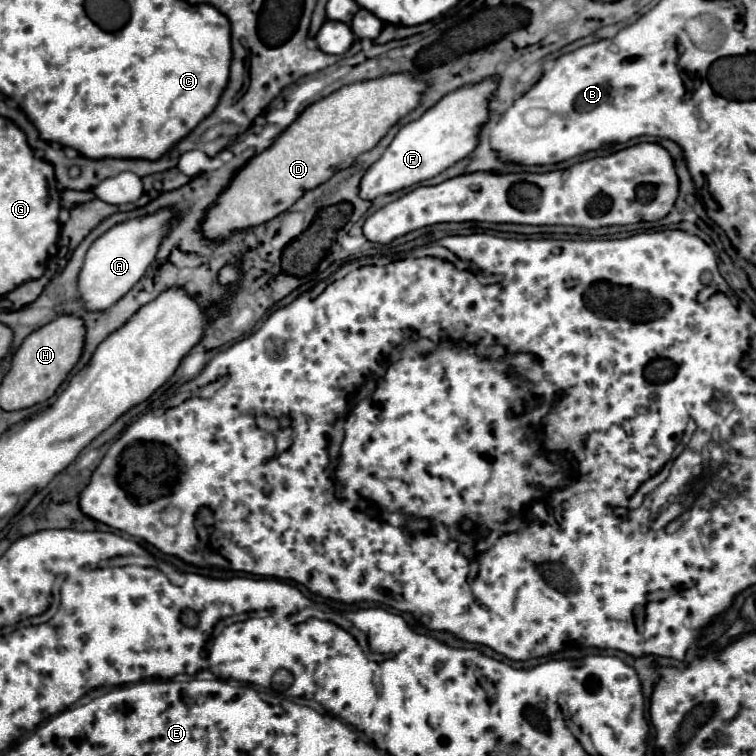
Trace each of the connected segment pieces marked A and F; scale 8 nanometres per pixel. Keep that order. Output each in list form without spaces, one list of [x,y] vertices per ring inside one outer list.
[[[160,209],[154,215],[124,221],[92,243],[78,275],[78,301],[86,307],[86,311],[104,311],[112,307],[122,295],[126,295],[126,291],[130,291],[130,287],[154,261],[160,241],[168,233],[172,219],[172,209]]]
[[[484,79],[478,85],[456,89],[448,93],[438,105],[428,109],[420,119],[402,125],[384,155],[364,173],[358,195],[366,201],[374,201],[376,197],[432,179],[470,155],[478,145],[478,129],[488,119],[488,101],[494,89],[494,79]]]

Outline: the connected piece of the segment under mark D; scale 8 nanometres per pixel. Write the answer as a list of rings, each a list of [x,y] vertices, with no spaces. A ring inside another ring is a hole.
[[[390,73],[368,81],[356,81],[350,85],[340,87],[338,91],[330,93],[328,97],[322,97],[320,101],[308,105],[276,139],[270,147],[254,155],[230,181],[230,185],[218,195],[214,207],[206,211],[206,219],[202,219],[198,231],[202,231],[204,239],[210,241],[224,241],[234,231],[250,229],[256,225],[262,225],[280,213],[288,211],[306,191],[326,183],[336,171],[346,169],[352,165],[352,161],[364,153],[370,151],[386,133],[388,129],[406,117],[410,111],[414,111],[426,91],[428,83],[414,79],[414,75],[406,73]]]

